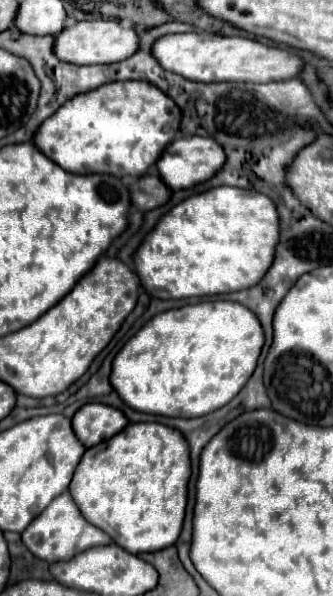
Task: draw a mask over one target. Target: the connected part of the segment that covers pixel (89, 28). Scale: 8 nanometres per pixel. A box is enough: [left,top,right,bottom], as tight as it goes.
[54,20,138,64]

